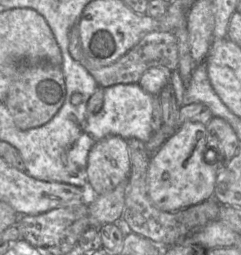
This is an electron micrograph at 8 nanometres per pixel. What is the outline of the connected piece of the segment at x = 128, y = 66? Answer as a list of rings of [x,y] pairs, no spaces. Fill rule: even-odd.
[[[77,22],[69,31],[69,52],[72,58],[81,63],[102,87],[138,83],[143,73],[151,67],[166,67],[173,71],[177,70],[179,64],[177,39],[172,32],[149,32],[118,60],[108,65],[101,65],[95,64],[84,53]]]

